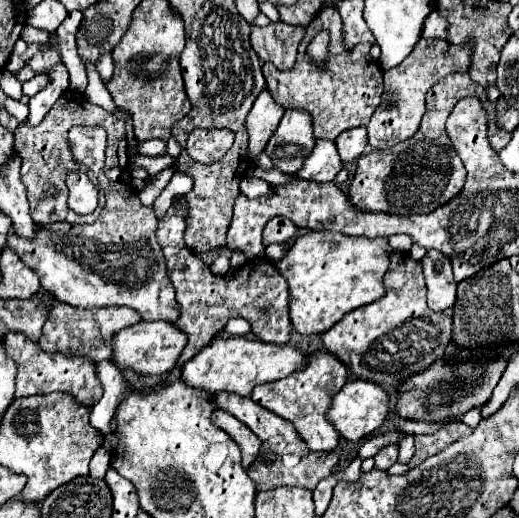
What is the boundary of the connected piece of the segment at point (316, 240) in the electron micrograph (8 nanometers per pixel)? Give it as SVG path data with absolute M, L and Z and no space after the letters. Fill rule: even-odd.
M308 230L306 234L294 238L292 246L284 254L282 260L276 262L278 272L288 282L290 292L290 320L292 326L300 334L320 334L334 326L346 312L356 310L360 306L366 306L378 298L384 296L382 276L388 270L388 256L392 254L392 248L388 246L386 238L366 238L366 236L342 236L340 232L314 232Z

